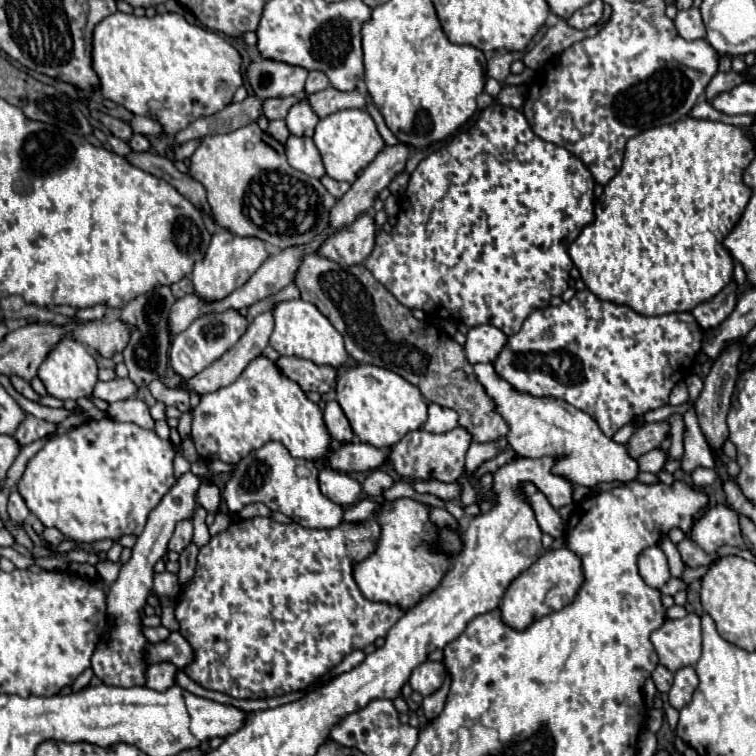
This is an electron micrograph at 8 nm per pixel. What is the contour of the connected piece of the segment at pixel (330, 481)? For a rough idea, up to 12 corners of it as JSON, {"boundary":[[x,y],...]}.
{"boundary":[[321,468],[319,488],[339,506],[361,496],[357,480]]}

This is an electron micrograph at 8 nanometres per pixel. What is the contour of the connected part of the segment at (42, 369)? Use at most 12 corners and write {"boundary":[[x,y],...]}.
{"boundary":[[71,336],[45,356],[37,376],[59,400],[87,398],[97,362]]}

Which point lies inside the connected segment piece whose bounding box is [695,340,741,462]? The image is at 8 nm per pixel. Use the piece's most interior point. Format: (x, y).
(712, 406)

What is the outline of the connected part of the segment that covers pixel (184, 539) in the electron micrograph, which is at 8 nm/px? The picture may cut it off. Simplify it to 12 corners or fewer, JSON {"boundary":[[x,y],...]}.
{"boundary":[[181,520],[169,550],[183,552],[193,538],[191,520]]}

